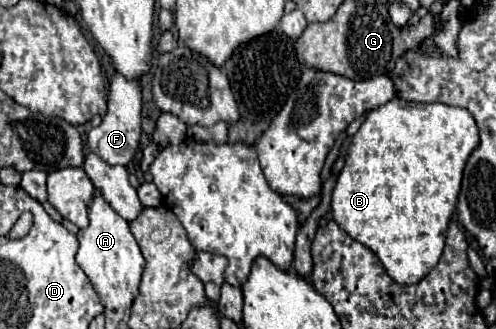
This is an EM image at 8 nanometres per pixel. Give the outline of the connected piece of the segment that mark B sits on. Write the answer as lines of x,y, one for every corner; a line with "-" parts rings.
402,98
372,110
352,136
346,164
332,194
332,218
354,240
376,252
388,276
398,284
420,282
440,260
448,222
456,208
462,172
468,156
478,146
478,128
464,108
442,102
412,106

